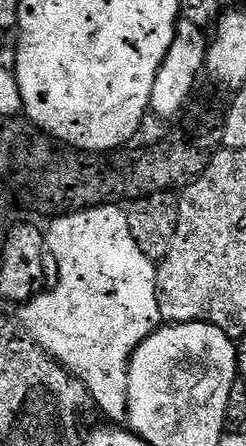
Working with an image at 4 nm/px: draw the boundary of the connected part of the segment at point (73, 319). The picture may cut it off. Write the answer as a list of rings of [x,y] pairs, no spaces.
[[[100,205],[94,209],[78,209],[54,217],[57,218],[50,223],[49,229],[47,228],[47,253],[52,264],[53,261],[57,264],[57,286],[53,290],[50,288],[48,291],[42,291],[36,297],[32,297],[30,301],[24,302],[20,306],[19,320],[21,326],[31,335],[33,342],[44,353],[49,354],[58,365],[64,365],[77,378],[78,382],[84,384],[92,404],[94,401],[101,408],[102,415],[109,420],[106,422],[121,423],[126,420],[129,407],[129,361],[133,358],[134,351],[163,324],[157,298],[157,265],[151,259],[147,259],[147,255],[143,255],[143,251],[139,251],[139,247],[135,243],[135,235],[131,235],[129,230],[128,212],[121,205]]]

